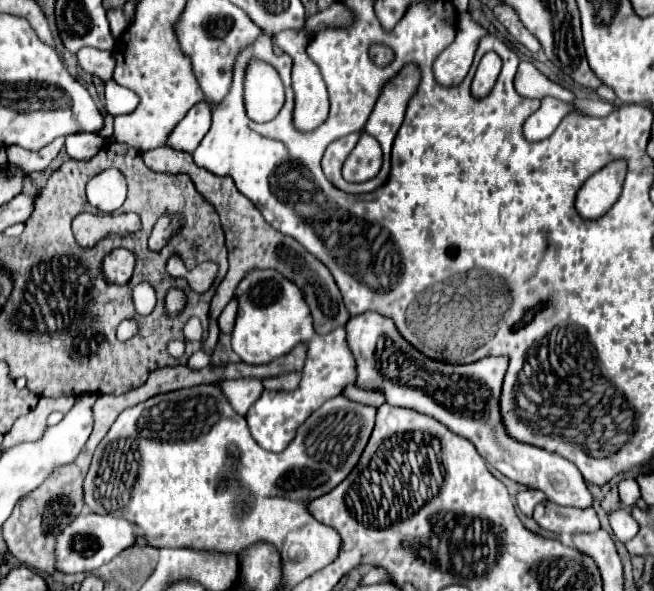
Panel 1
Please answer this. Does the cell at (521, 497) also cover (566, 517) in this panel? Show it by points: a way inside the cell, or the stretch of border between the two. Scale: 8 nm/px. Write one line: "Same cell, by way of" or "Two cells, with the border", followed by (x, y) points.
Two cells, with the border (532, 517), (534, 508), (540, 502), (546, 501), (547, 499)

